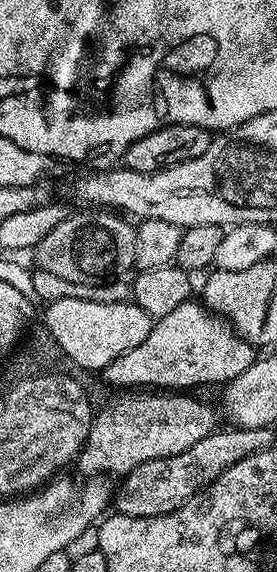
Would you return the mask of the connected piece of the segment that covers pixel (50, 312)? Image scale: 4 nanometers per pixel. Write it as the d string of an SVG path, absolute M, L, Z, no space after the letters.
M57 299L46 306L45 324L53 339L60 344L83 369L101 371L113 359L125 355L125 351L133 351L137 343L142 343L145 335L149 335L153 319L147 312L130 300L117 303L97 303L89 299Z

